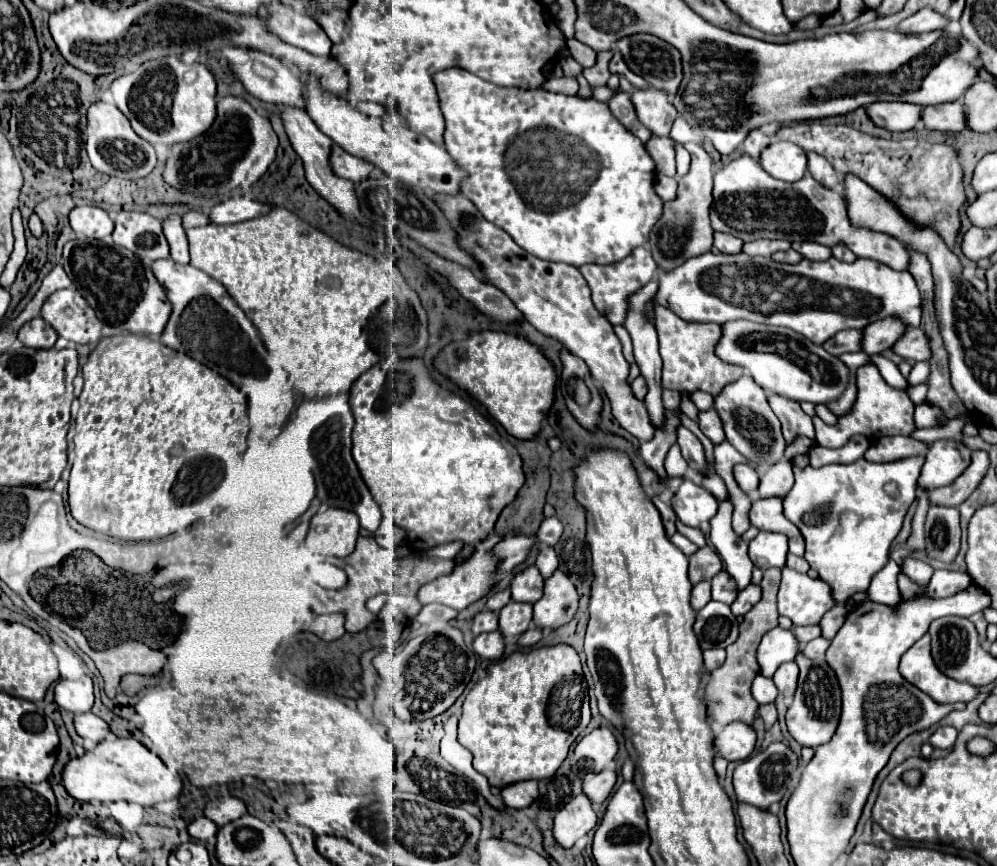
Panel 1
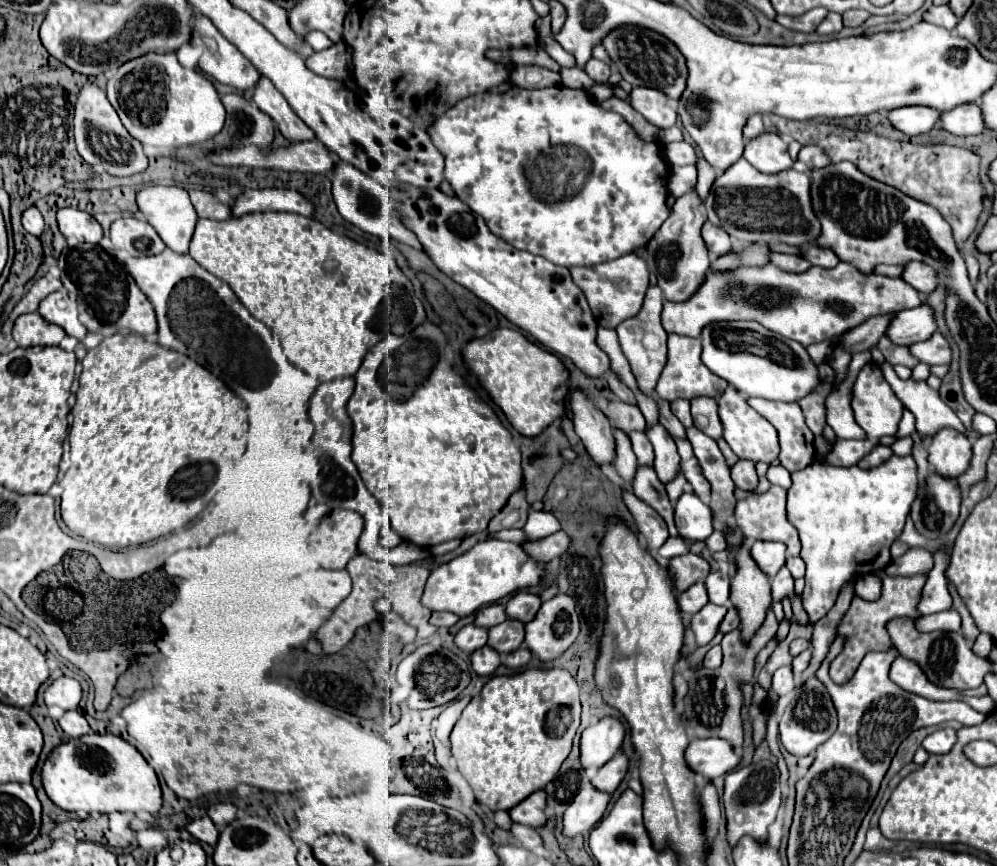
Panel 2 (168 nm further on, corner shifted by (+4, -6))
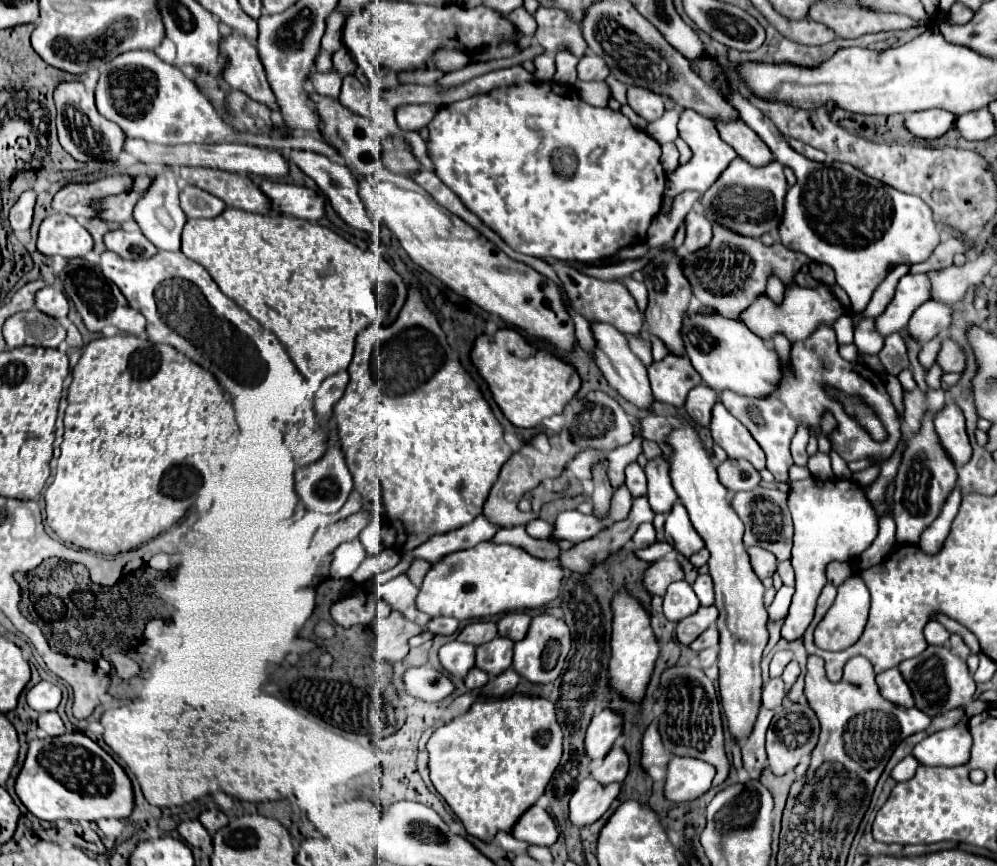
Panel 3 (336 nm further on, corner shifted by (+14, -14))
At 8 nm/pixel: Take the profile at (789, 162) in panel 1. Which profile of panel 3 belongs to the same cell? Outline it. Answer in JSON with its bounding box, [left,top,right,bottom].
[716,120,770,166]

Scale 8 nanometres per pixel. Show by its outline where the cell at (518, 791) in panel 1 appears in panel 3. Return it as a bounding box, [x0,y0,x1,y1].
[512,806,560,846]

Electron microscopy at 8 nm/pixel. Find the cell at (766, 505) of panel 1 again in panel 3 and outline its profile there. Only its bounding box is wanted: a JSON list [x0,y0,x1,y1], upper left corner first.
[732,486,794,562]

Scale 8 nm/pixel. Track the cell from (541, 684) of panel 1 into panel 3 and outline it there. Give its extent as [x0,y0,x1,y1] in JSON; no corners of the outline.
[426,694,562,842]

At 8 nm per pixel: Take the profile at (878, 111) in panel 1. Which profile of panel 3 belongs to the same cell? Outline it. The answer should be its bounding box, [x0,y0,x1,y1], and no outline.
[906,108,954,138]

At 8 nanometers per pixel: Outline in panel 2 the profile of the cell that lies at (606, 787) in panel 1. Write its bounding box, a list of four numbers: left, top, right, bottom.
[592,752,628,794]

